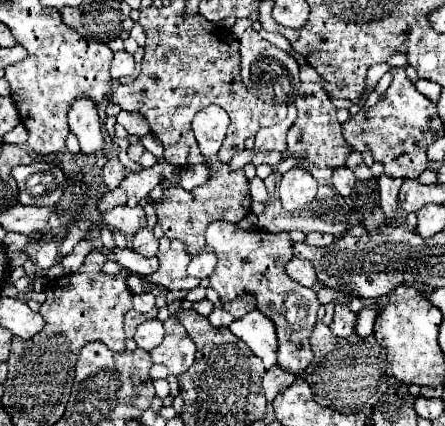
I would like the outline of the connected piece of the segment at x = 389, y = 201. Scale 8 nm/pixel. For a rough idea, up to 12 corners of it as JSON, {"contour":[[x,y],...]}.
{"contour":[[379,179],[381,207],[391,223],[397,211],[401,179]]}

